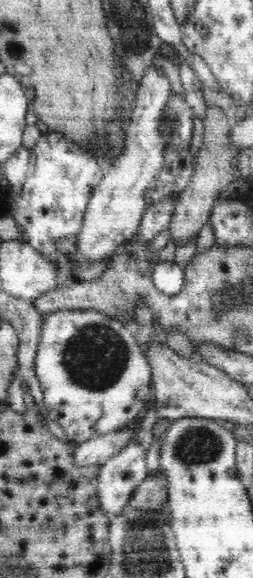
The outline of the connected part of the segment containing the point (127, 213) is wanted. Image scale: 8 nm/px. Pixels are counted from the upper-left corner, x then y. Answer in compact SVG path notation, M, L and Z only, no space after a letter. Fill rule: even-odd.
M151 67L147 69L139 89L136 91L136 101L125 128L125 147L104 172L102 180L93 190L85 211L83 226L77 234L75 251L92 264L113 252L121 243L131 239L141 224L145 213L145 191L149 183L163 169L163 138L159 132L159 123L163 111L169 103L172 86L166 79L164 71Z

